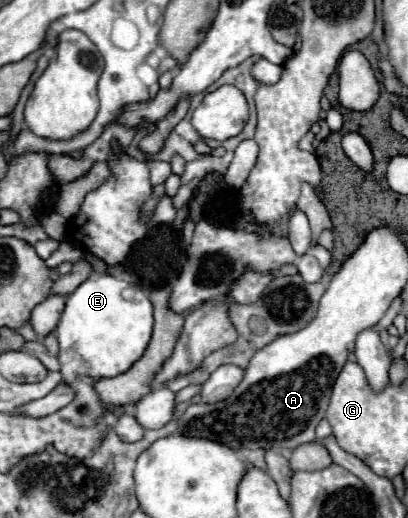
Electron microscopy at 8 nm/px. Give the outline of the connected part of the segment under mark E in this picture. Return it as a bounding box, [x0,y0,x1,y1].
[56,274,152,380]

